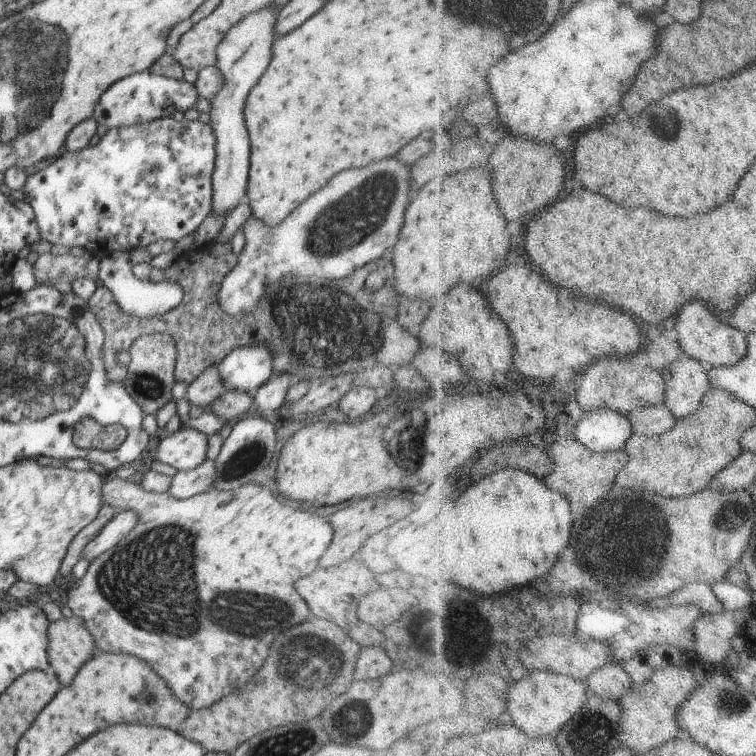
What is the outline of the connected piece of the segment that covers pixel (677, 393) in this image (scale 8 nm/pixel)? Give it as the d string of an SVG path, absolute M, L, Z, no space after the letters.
M684 356L664 371L667 385L667 405L678 418L688 418L697 412L706 394L712 389L710 366L697 358Z

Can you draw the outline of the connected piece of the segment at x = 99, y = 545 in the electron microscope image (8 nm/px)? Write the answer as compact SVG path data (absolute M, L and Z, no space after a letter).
M123 509L102 527L102 530L87 544L80 558L91 561L106 550L114 548L138 522L139 514L132 509Z

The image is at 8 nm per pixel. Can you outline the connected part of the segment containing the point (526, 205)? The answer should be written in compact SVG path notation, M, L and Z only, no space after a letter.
M510 134L495 152L492 166L494 170L498 170L498 200L502 202L502 208L506 210L510 222L522 220L526 223L567 193L566 154L558 150L556 143Z

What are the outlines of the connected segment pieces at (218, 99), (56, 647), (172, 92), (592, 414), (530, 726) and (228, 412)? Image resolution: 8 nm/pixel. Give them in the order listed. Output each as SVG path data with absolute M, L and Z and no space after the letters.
M270 5L243 16L216 45L217 67L222 71L225 84L210 100L209 125L214 129L217 142L217 162L213 172L213 208L217 217L228 216L246 195L249 179L250 141L244 122L243 108L250 89L270 64L275 25L279 10Z
M66 612L57 621L49 623L47 635L47 653L50 669L56 672L56 676L58 676L58 680L60 680L62 686L68 686L68 684L72 682L74 674L78 672L78 668L80 668L82 664L85 664L96 651L92 634L90 634L90 631L87 629L83 618Z
M153 71L134 73L132 76L117 80L106 89L94 106L92 118L100 126L108 129L129 127L156 119L171 117L174 111L186 112L198 102L196 87L185 80L163 77Z
M608 407L585 412L576 426L577 437L603 453L624 450L634 433L629 415Z
M533 670L519 680L510 689L510 694L507 694L507 708L511 714L511 724L519 726L531 737L557 738L568 722L582 712L588 704L588 690L586 680L580 681L552 671Z
M234 389L224 390L223 393L212 403L213 413L219 416L226 423L233 423L237 419L244 417L252 412L255 406L254 394L250 396L247 392Z

